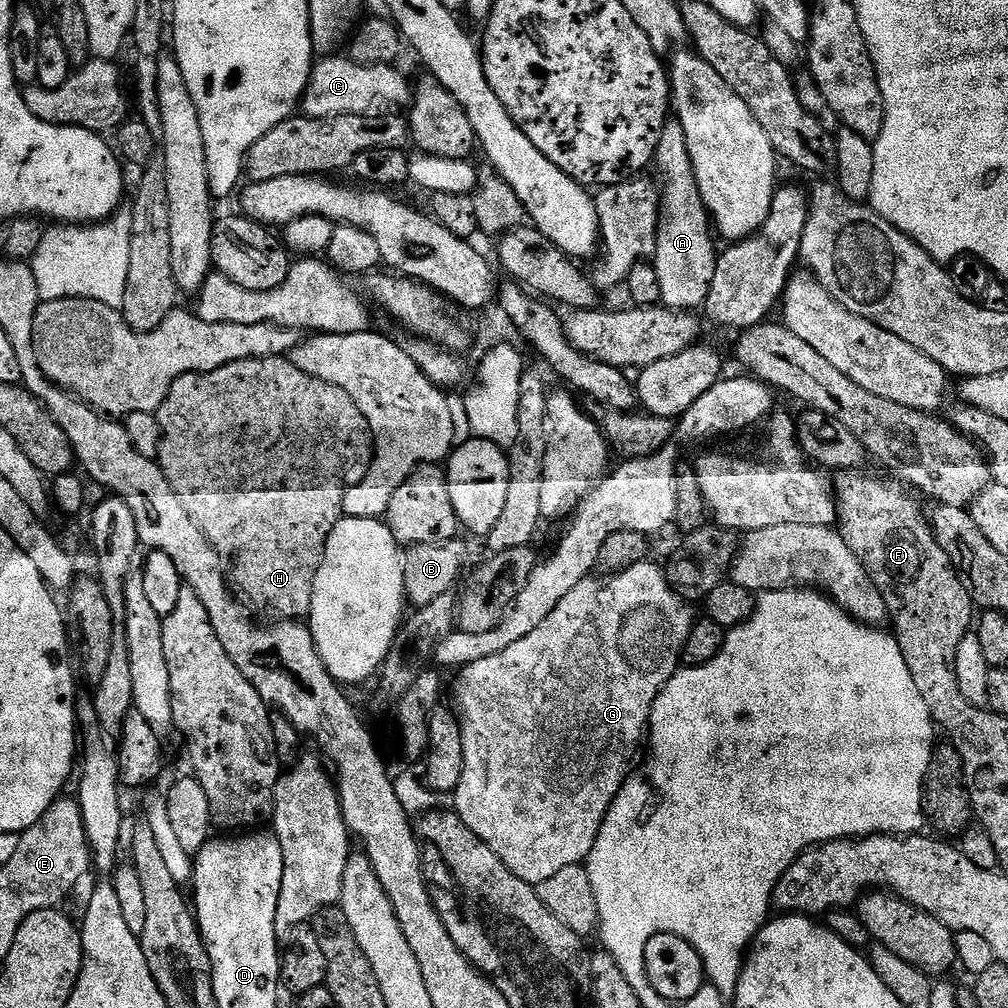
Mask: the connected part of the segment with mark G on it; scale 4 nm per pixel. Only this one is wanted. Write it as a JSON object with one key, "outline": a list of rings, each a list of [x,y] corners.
{"outline":[[[653,562],[635,564],[626,570],[615,574],[605,575],[604,580],[589,578],[578,582],[558,606],[554,606],[554,614],[546,617],[546,622],[533,630],[526,638],[514,642],[514,646],[502,650],[502,654],[494,654],[491,658],[482,658],[482,662],[467,664],[459,669],[456,680],[456,710],[455,715],[460,721],[462,742],[464,743],[464,765],[460,780],[456,783],[454,793],[454,810],[502,858],[502,862],[522,882],[538,885],[546,882],[558,870],[566,870],[566,866],[584,864],[590,850],[598,838],[598,830],[602,830],[602,822],[622,786],[634,771],[632,759],[640,748],[640,743],[645,743],[648,716],[652,712],[658,694],[668,684],[668,680],[681,667],[686,638],[690,638],[690,630],[694,623],[694,615],[679,600],[677,589],[671,588],[663,567],[660,568]]]}

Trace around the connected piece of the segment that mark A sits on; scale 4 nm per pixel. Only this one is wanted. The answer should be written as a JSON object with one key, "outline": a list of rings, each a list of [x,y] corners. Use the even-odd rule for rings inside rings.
{"outline":[[[675,118],[669,119],[662,130],[656,146],[655,168],[660,175],[660,223],[656,230],[654,253],[660,304],[677,312],[700,310],[710,294],[710,282],[714,282],[718,248],[712,245],[714,232],[710,227],[708,209],[700,197],[684,131]]]}

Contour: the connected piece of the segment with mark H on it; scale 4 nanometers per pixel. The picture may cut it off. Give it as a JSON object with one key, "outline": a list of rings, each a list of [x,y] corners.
{"outline":[[[287,355],[267,356],[235,360],[209,372],[182,374],[176,379],[174,386],[170,386],[162,406],[156,412],[156,421],[160,424],[159,466],[166,474],[174,494],[178,494],[186,514],[190,514],[192,521],[200,527],[201,534],[216,547],[221,557],[230,561],[230,580],[235,591],[245,601],[253,600],[258,607],[265,608],[272,618],[299,621],[307,617],[314,590],[314,578],[324,557],[324,547],[330,538],[330,530],[334,530],[336,523],[344,516],[345,491],[349,486],[358,483],[372,465],[372,431],[368,428],[362,410],[358,410],[354,398],[350,398],[346,390],[330,382],[322,382],[322,378],[302,374],[302,370],[298,370],[298,366],[294,366],[294,362]]]}

